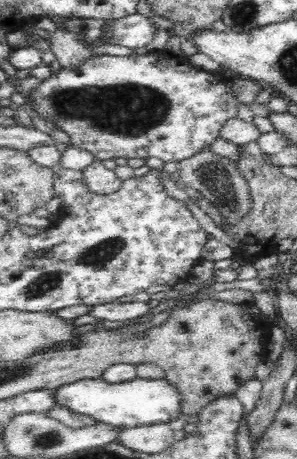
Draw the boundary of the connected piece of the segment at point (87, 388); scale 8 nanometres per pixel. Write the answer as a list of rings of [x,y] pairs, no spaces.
[[[102,377],[82,379],[76,383],[64,385],[58,389],[58,404],[64,404],[70,410],[87,415],[94,421],[116,425],[121,428],[148,427],[172,423],[184,413],[184,390],[164,377],[135,379],[121,383],[109,383]]]

